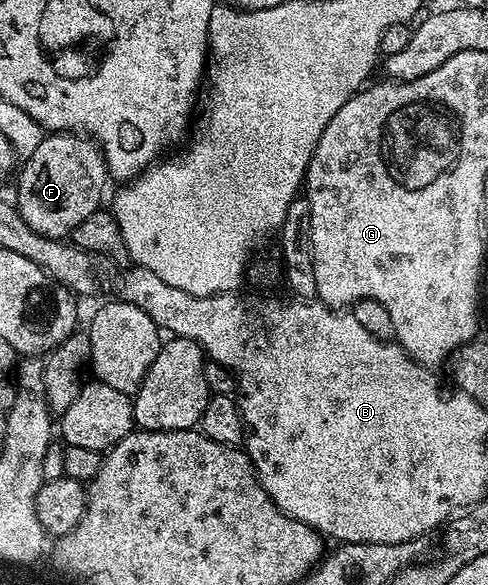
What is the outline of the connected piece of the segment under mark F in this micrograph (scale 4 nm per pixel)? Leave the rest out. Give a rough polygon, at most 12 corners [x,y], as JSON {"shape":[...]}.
{"shape":[[43,135],[21,161],[16,207],[36,234],[69,237],[103,207],[93,139]]}

